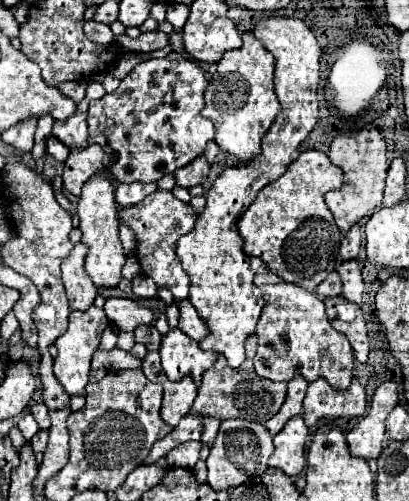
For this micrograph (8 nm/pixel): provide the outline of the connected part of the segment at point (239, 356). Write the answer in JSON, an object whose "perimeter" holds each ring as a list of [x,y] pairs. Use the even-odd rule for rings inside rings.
{"perimeter":[[[266,18],[252,30],[254,36],[274,54],[274,90],[280,100],[280,114],[262,138],[262,152],[242,166],[228,166],[206,192],[206,206],[198,214],[192,232],[184,234],[176,244],[176,254],[190,274],[190,296],[188,300],[208,324],[208,336],[200,342],[204,350],[224,354],[232,368],[244,362],[244,342],[256,330],[264,298],[260,288],[254,286],[254,274],[264,266],[264,260],[248,256],[244,252],[244,240],[238,234],[238,220],[246,212],[248,204],[254,202],[260,188],[276,180],[288,164],[296,158],[298,144],[306,140],[318,120],[318,68],[320,68],[320,46],[312,30],[296,18]]]}

